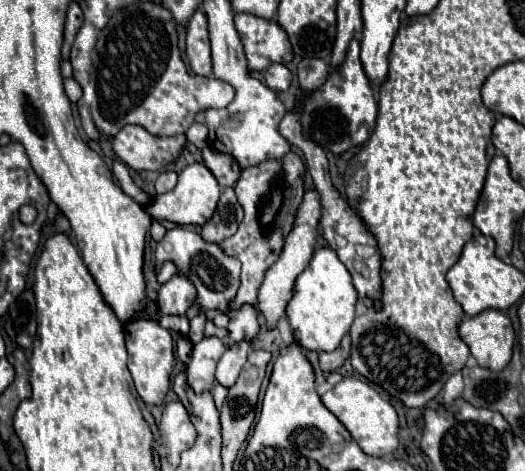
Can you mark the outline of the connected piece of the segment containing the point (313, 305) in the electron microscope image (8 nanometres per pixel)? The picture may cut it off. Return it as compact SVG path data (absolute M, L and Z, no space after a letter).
M323 246L315 252L309 266L297 276L295 296L287 304L287 320L293 328L295 338L305 350L331 352L339 346L341 338L349 332L355 320L357 300L359 296L351 284L349 270L337 258L333 248Z

